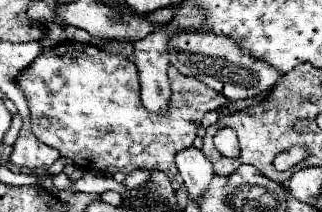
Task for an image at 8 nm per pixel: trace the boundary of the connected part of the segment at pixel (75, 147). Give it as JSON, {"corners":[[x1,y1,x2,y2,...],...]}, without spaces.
{"corners":[[70,41,66,45,42,49,36,61,18,77,18,87,28,99,34,135,42,143,58,149,62,157,72,159,76,167,102,175,114,175,118,171,124,171,128,175,134,169,160,169,168,173,168,177,172,177,178,173,174,165,174,155,192,145,204,113,224,107,226,97,196,81,194,77,184,77,178,69,169,68,172,97,164,115,156,115,142,105,138,71,126,55,110,55,90,43]]}

